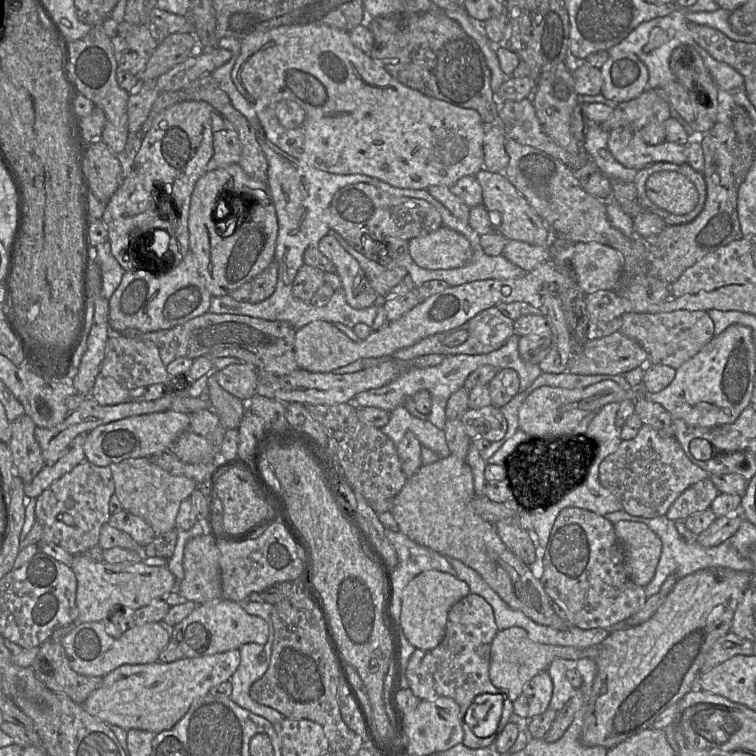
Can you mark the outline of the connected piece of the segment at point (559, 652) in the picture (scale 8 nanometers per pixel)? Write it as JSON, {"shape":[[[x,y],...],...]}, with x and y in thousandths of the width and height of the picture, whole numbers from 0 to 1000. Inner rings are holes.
{"shape":[[[676,829],[663,835],[659,833],[651,848],[647,894],[651,905],[663,911],[680,929],[688,921],[700,899],[714,889],[722,888],[733,872],[763,873],[778,870],[787,873],[791,864],[792,852],[774,858],[714,852],[705,849],[692,831]]]}

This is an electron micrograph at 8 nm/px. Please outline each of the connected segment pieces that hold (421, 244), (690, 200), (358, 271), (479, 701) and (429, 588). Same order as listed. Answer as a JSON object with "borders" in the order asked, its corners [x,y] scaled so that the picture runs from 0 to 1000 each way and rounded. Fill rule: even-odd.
{"borders":[[[[583,299],[578,304],[540,319],[541,335],[548,347],[561,356],[608,354],[623,347],[626,331],[619,316],[602,304]]],[[[866,228],[858,233],[853,246],[857,262],[890,283],[909,283],[923,269],[925,257],[919,245],[896,228]]],[[[433,310],[425,315],[419,328],[443,351],[458,398],[464,406],[480,409],[496,402],[500,389],[491,380],[475,347],[440,311]]],[[[640,917],[628,922],[614,947],[614,955],[635,976],[656,970],[664,940],[664,918]]],[[[566,754],[549,762],[530,784],[529,828],[538,847],[550,858],[570,860],[586,847],[595,804],[620,787],[618,771],[579,754]]]]}

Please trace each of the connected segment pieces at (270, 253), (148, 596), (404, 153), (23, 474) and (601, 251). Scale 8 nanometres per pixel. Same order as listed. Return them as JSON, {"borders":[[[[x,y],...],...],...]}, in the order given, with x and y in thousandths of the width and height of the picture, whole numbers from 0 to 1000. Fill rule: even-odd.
{"borders":[[[[310,216],[300,218],[298,221],[292,221],[280,226],[271,229],[263,238],[259,241],[257,246],[257,251],[253,259],[253,269],[251,269],[251,279],[249,286],[249,304],[250,304],[250,323],[251,323],[251,332],[258,337],[262,348],[262,357],[265,364],[271,370],[271,377],[275,385],[279,388],[282,393],[292,393],[292,392],[302,392],[311,384],[313,384],[317,378],[324,376],[325,373],[332,372],[345,360],[348,360],[362,344],[364,344],[364,331],[365,331],[365,317],[368,311],[368,292],[366,292],[366,283],[364,278],[362,269],[358,262],[357,251],[354,247],[353,241],[345,241],[329,233],[316,218],[316,216]],[[303,278],[303,283],[294,290],[292,280],[298,280]],[[311,283],[311,288],[308,295],[311,295],[313,288],[317,288],[316,296],[304,303],[298,302],[298,290],[303,290],[306,284]]],[[[97,734],[94,753],[102,766],[102,823],[135,821],[159,804],[184,806],[234,778],[230,759],[220,749],[194,749],[189,743],[147,746]]],[[[374,33],[335,44],[319,53],[319,65],[307,91],[307,107],[336,144],[353,183],[368,196],[403,217],[440,230],[481,230],[517,246],[534,250],[566,250],[569,246],[598,247],[614,233],[628,233],[640,222],[640,163],[626,144],[608,143],[589,134],[566,128],[520,103],[488,71],[471,63],[462,44],[433,33]]],[[[30,548],[13,560],[13,593],[21,627],[34,640],[42,638],[61,615],[45,571],[49,565],[41,552]]],[[[791,320],[758,321],[757,356],[774,389],[813,384],[820,377],[824,339],[815,329]]]]}

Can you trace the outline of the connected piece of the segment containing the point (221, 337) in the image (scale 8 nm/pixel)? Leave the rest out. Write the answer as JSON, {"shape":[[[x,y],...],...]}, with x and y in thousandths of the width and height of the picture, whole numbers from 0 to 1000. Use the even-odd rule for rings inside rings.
{"shape":[[[274,413],[228,435],[202,439],[167,437],[160,442],[179,450],[201,452],[212,462],[228,464],[234,472],[254,476],[295,462],[329,464],[347,480],[343,492],[376,497],[396,488],[389,466],[392,438],[377,425],[354,425],[324,417]]]}

